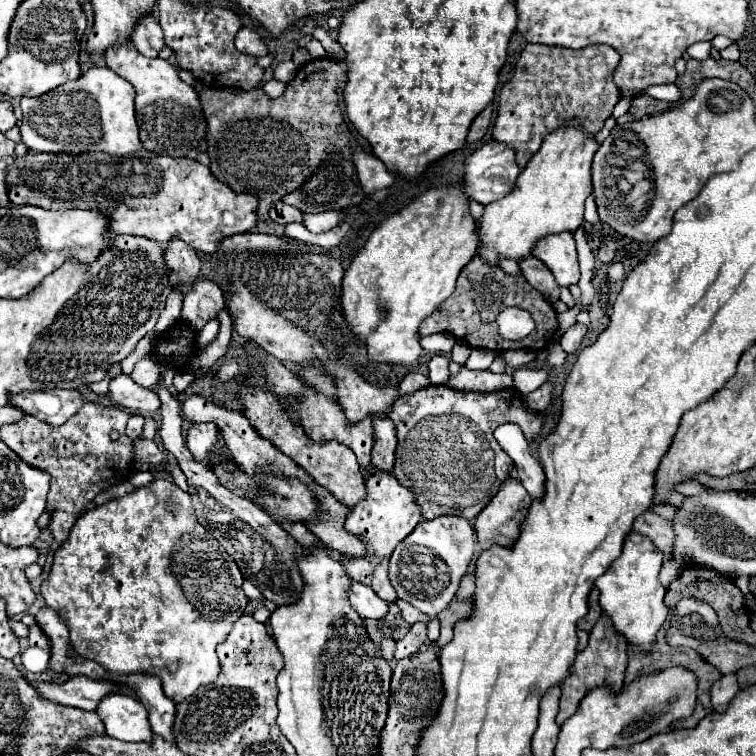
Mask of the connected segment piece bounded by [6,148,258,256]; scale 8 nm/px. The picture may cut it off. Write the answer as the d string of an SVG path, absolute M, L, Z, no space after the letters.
M144 148L124 158L116 158L104 152L96 152L96 154L28 152L22 160L14 156L14 160L8 164L6 186L8 186L8 198L16 206L32 204L40 208L60 210L60 212L70 208L108 212L108 226L114 234L144 236L162 244L166 244L172 238L180 238L196 252L208 256L218 250L218 244L224 238L230 238L234 234L244 234L258 224L258 216L256 216L258 200L252 194L234 194L228 186L224 186L212 176L208 166L196 160L148 154L148 150Z

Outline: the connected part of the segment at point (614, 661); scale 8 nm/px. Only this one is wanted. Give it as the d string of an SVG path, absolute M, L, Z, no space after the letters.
M602 614L602 618L596 622L596 626L590 632L588 646L584 648L584 652L576 654L568 680L562 682L560 712L556 718L558 724L562 724L566 718L570 718L576 712L584 694L588 690L592 690L594 686L610 686L614 690L620 690L620 686L624 684L624 672L626 672L626 646L628 646L626 638L618 630L614 630L610 618L606 614Z

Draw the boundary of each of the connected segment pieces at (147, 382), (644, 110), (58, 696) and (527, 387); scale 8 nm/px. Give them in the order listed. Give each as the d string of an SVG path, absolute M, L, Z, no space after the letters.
M144 358L136 362L134 372L130 374L130 378L144 388L154 388L158 382L158 376L160 376L160 366L154 358Z
M642 94L642 96L636 96L636 98L632 100L630 114L632 114L636 120L640 120L640 118L646 116L646 114L656 114L656 112L662 112L662 110L666 110L666 108L668 108L666 102L660 102L660 100L654 100L654 98Z
M76 676L64 684L38 682L36 690L52 702L60 702L64 706L74 706L80 710L96 710L102 698L118 692L118 684Z
M518 368L512 372L512 380L518 392L530 394L548 380L548 370L544 368Z

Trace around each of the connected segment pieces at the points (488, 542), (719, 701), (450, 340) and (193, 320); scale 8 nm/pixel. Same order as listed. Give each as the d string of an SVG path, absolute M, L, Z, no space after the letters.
M508 478L502 482L498 494L490 504L476 516L474 530L482 550L492 548L494 544L512 548L520 536L520 524L526 518L532 498L520 484L520 480Z
M724 674L720 680L716 680L712 684L710 696L712 696L712 706L716 712L724 712L730 704L730 700L738 694L738 682L736 682L736 674Z
M436 333L434 336L422 338L422 348L431 354L450 353L456 343L456 339L451 334Z
M196 280L184 296L182 318L194 328L202 330L202 326L216 318L220 310L224 310L224 290L210 280Z

